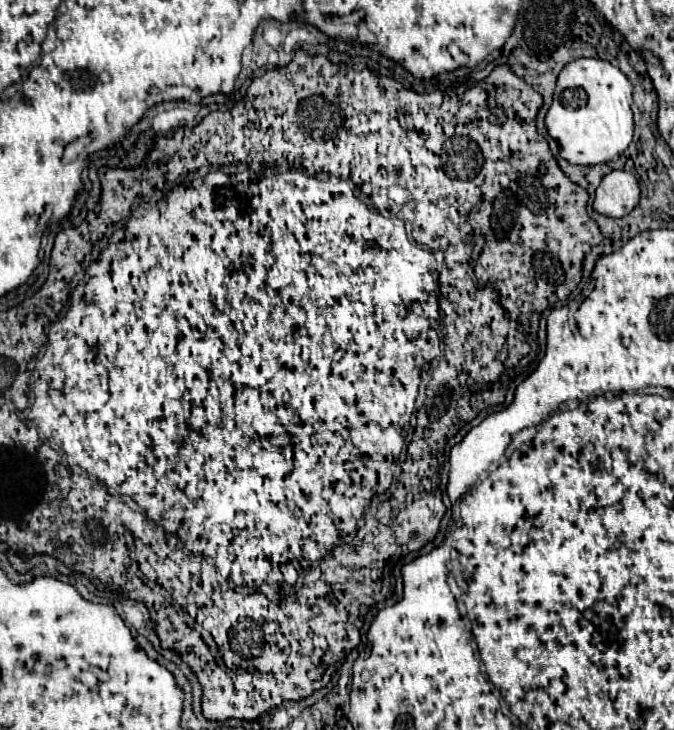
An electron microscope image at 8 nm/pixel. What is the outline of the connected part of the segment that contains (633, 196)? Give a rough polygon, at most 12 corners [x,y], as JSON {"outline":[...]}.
{"outline":[[610,171],[596,189],[594,211],[626,217],[640,201],[638,179]]}

